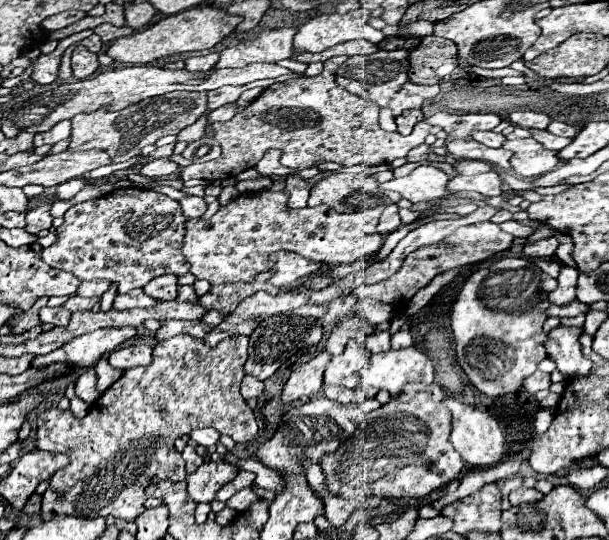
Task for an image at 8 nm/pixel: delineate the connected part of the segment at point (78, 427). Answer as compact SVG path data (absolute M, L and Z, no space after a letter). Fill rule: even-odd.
M178 334L166 342L156 344L154 360L150 366L132 368L122 374L100 398L90 406L88 414L78 420L70 410L50 408L40 414L36 430L36 447L50 452L64 452L70 458L70 466L58 470L50 478L50 486L42 496L42 520L48 522L56 514L70 516L114 516L126 522L134 522L146 508L144 488L162 478L184 480L184 460L174 450L178 436L190 434L198 426L212 426L220 434L234 438L236 442L248 442L256 436L256 416L240 394L240 382L244 378L244 362L248 358L248 338L230 336L218 346L206 346L200 338L190 334Z

